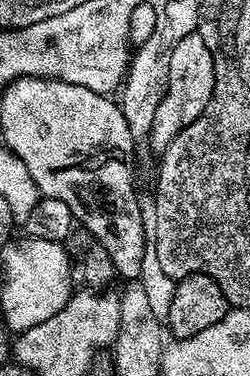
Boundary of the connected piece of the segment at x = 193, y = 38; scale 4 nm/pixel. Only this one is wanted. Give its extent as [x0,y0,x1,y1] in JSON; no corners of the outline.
[150,33,214,153]

